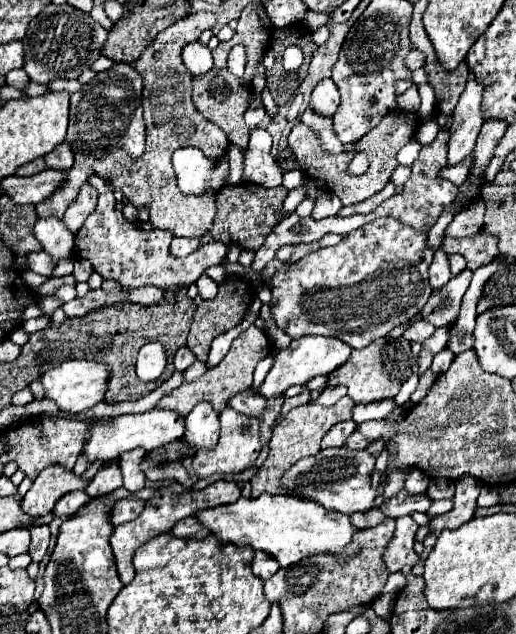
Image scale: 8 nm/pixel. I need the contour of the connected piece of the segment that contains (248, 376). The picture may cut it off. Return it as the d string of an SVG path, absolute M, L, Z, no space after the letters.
M250 326L246 332L242 332L234 342L232 342L232 348L230 352L226 354L226 358L212 370L206 370L204 376L200 376L196 382L192 384L182 384L178 386L176 390L172 390L170 394L166 394L160 402L158 402L158 408L170 408L170 410L176 410L178 414L186 416L198 402L202 400L210 400L214 404L214 410L222 410L228 402L228 398L232 394L238 394L242 390L250 390L252 386L252 374L254 374L254 368L256 364L266 358L268 354L272 352L272 344L270 340L266 338L266 334L262 330L258 330L256 326Z

